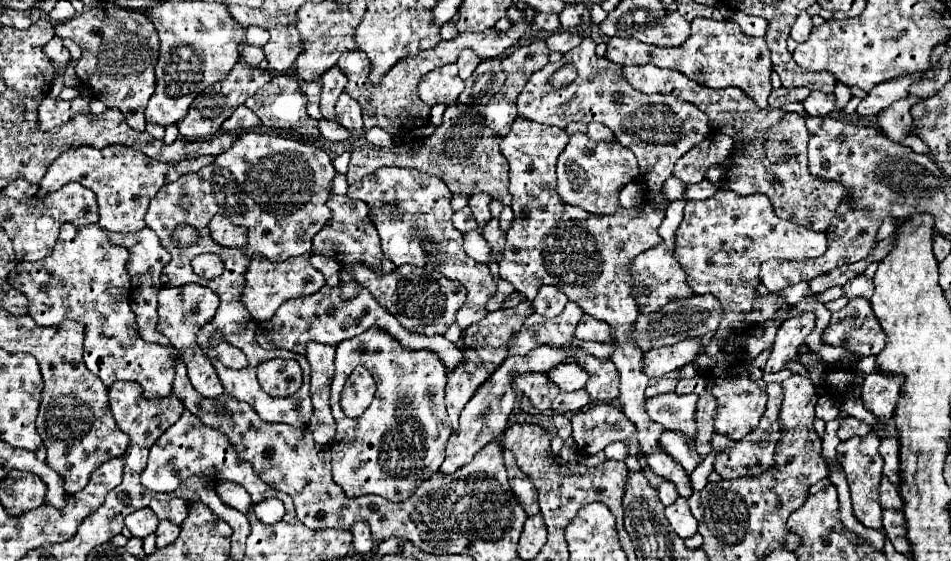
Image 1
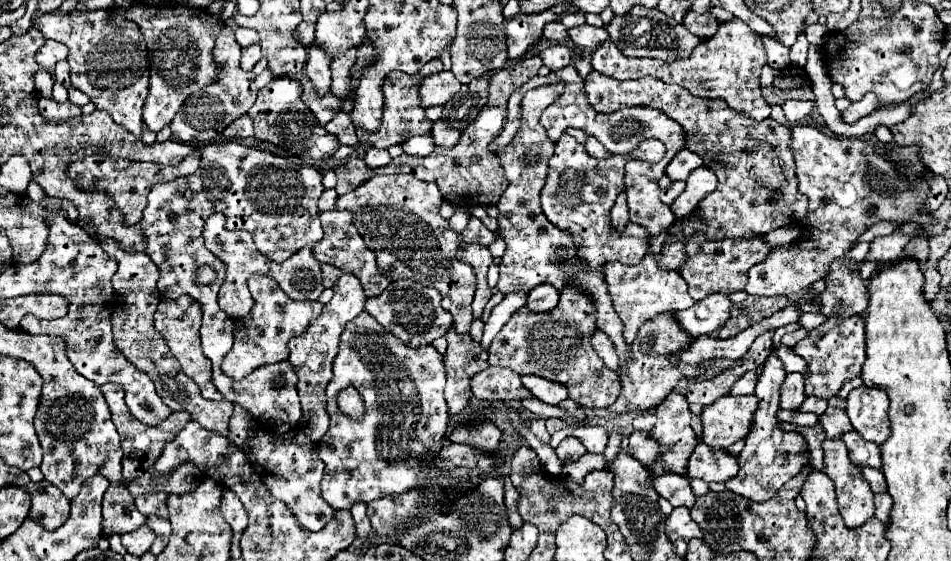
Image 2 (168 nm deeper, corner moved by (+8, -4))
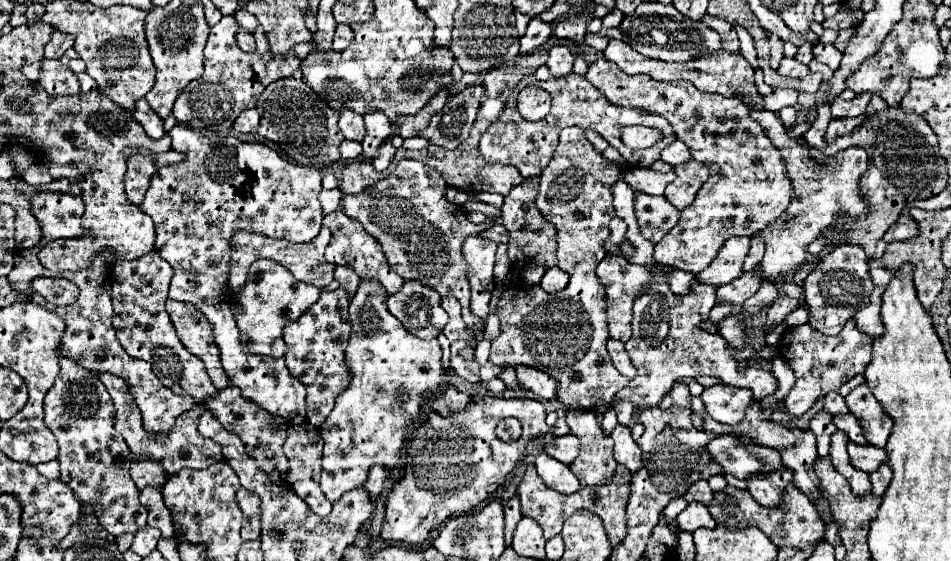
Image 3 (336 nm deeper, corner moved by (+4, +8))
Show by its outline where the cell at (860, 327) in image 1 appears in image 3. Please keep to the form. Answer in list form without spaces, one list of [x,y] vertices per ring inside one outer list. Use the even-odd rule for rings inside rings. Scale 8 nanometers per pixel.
[[[848,319],[848,323],[842,327],[842,331],[836,337],[826,337],[824,333],[816,331],[806,323],[786,329],[786,333],[780,339],[778,353],[790,363],[796,375],[796,385],[792,387],[790,395],[784,399],[784,407],[790,415],[800,417],[812,407],[812,403],[818,397],[830,391],[838,391],[854,375],[864,373],[864,367],[872,359],[872,341],[868,339],[866,333],[862,333],[856,327],[854,319]]]

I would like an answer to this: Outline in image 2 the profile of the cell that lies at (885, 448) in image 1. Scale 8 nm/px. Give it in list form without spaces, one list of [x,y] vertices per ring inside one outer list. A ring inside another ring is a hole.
[[[848,431],[842,435],[842,441],[846,443],[848,447],[848,453],[850,453],[850,461],[856,463],[856,465],[868,465],[868,467],[874,467],[874,469],[880,469],[882,463],[880,463],[880,447],[876,443],[870,443],[870,441],[864,441],[860,437],[858,431]]]

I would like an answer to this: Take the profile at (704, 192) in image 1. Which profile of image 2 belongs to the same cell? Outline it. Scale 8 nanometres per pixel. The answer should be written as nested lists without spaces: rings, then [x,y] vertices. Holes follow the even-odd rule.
[[[678,181],[678,183],[672,183],[668,189],[662,189],[660,191],[660,199],[662,199],[662,203],[666,203],[666,205],[670,205],[682,191],[684,191],[684,183],[682,181]]]

